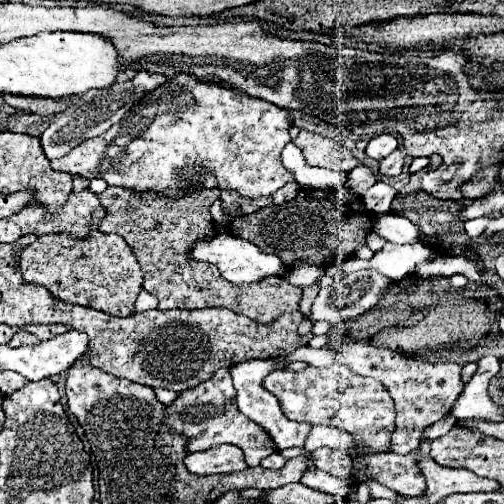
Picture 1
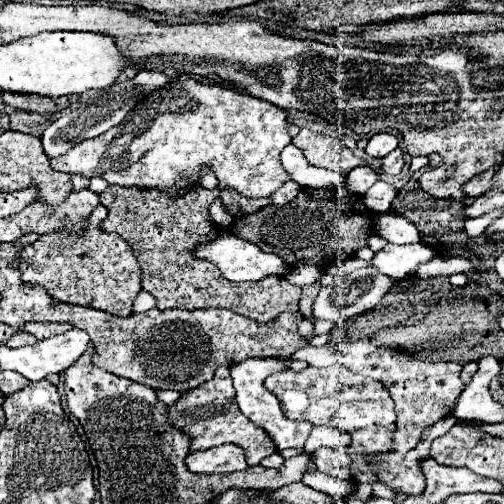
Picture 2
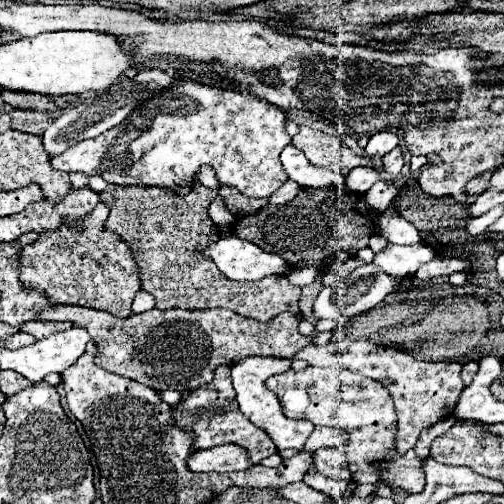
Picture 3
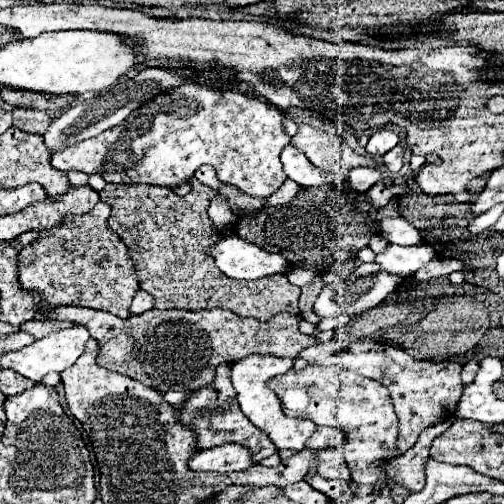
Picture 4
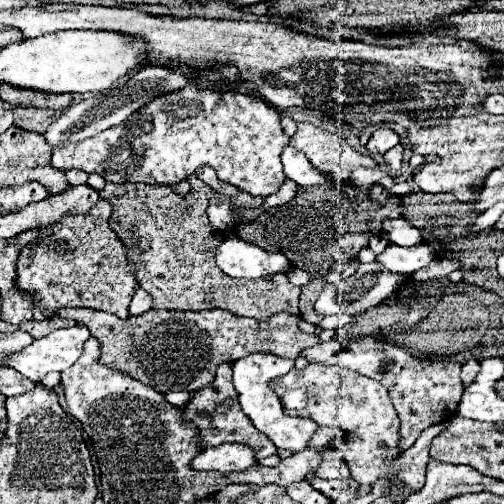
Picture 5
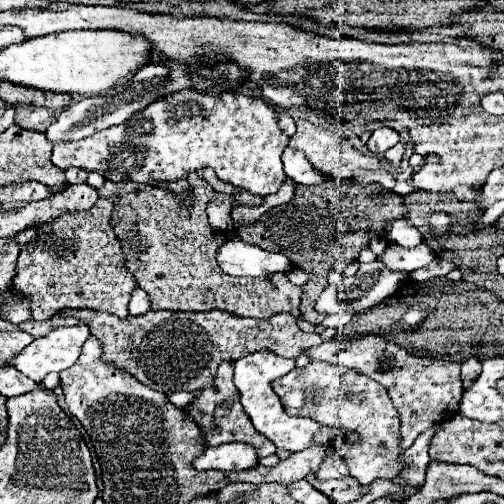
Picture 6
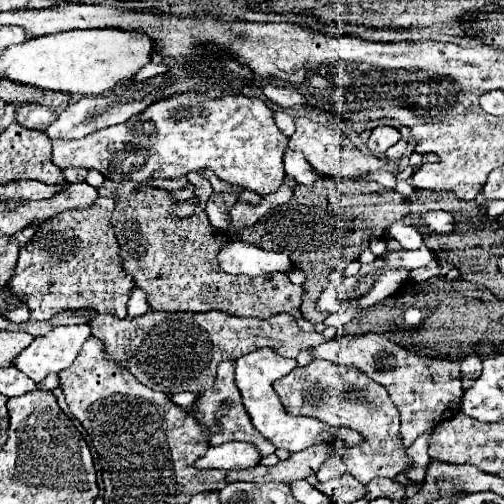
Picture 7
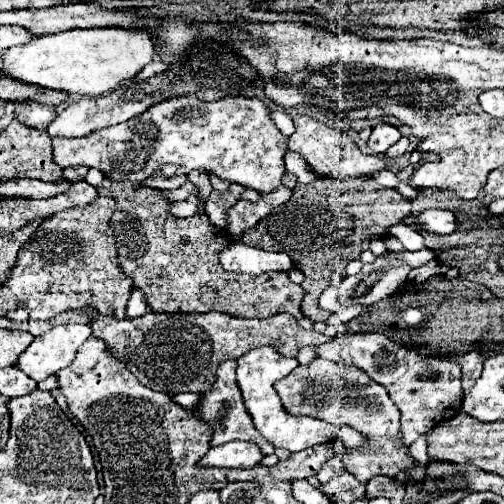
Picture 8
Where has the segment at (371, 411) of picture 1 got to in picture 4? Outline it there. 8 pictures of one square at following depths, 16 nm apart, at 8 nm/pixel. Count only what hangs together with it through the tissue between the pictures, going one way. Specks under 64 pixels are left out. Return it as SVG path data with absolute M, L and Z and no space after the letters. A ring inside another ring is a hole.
M308 364L304 370L290 370L268 382L282 402L284 414L292 418L310 418L320 426L340 428L348 434L348 448L344 450L352 478L358 484L374 484L384 478L384 464L398 456L396 432L398 416L392 406L388 390L356 372L342 366L318 366Z

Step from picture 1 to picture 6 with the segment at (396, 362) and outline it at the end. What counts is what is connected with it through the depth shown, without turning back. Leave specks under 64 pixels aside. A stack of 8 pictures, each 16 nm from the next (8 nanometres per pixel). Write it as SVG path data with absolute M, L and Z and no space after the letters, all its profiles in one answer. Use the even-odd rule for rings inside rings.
M366 334L366 336L346 338L346 340L342 340L342 338L336 336L336 338L328 340L328 342L322 342L320 346L310 348L308 354L310 354L312 360L326 360L326 362L330 362L330 364L340 364L340 366L346 366L346 368L354 368L354 370L366 374L368 378L380 382L380 384L388 390L388 394L390 394L390 398L392 398L392 402L394 402L394 406L396 406L396 410L398 410L398 414L400 414L400 424L402 424L402 426L400 426L402 448L410 448L410 446L414 444L414 440L416 440L424 430L428 430L428 428L432 428L432 426L436 426L436 424L440 424L440 422L450 420L452 416L456 416L458 404L460 404L460 396L464 394L462 380L460 380L460 364L458 364L458 362L432 360L432 358L426 358L426 356L420 358L420 356L408 352L406 348L394 344L394 342L388 340L386 336Z

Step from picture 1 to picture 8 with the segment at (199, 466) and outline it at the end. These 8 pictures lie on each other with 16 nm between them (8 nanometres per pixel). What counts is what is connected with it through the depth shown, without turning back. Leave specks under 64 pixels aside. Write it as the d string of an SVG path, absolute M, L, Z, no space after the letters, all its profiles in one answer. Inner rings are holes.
M228 442L222 446L212 446L198 464L216 468L252 468L258 466L262 458L264 454L260 452L260 448L256 448L256 444Z

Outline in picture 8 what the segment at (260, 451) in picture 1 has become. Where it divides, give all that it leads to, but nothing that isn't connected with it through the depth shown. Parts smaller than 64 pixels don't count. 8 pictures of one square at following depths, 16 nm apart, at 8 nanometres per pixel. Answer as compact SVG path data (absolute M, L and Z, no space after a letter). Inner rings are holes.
M226 360L218 366L216 382L212 384L212 388L208 392L204 392L204 398L198 406L198 416L202 420L206 420L208 424L212 424L212 428L214 428L212 446L220 446L220 444L234 442L234 440L248 440L248 442L256 442L262 446L262 444L266 444L266 440L256 430L252 416L248 414L248 410L244 406L244 398L238 388L238 382L236 382L236 366L238 366L236 360Z

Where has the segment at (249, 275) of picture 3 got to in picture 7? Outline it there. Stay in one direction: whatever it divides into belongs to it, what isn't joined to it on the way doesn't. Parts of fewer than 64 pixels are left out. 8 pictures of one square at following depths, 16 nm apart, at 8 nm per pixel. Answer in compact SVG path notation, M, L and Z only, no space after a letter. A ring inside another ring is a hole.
M240 240L228 242L218 254L218 262L224 272L260 276L266 272L290 272L292 260L284 252L266 252L256 246L248 246Z

